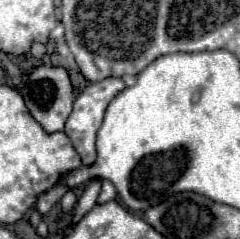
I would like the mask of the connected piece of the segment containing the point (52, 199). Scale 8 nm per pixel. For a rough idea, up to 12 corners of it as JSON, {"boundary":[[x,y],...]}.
{"boundary":[[53,186],[39,196],[37,210],[45,214],[63,198],[69,188]]}

